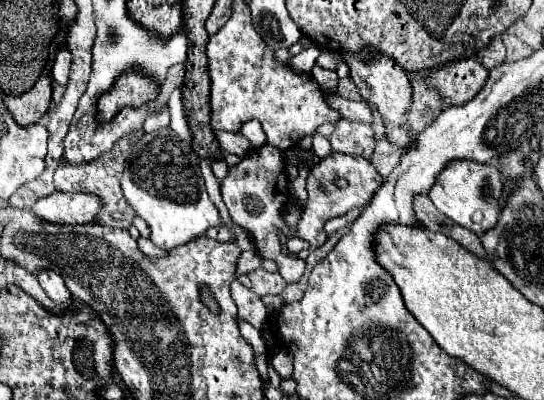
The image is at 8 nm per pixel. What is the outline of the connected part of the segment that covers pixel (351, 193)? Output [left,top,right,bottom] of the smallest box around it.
[297,153,383,247]

